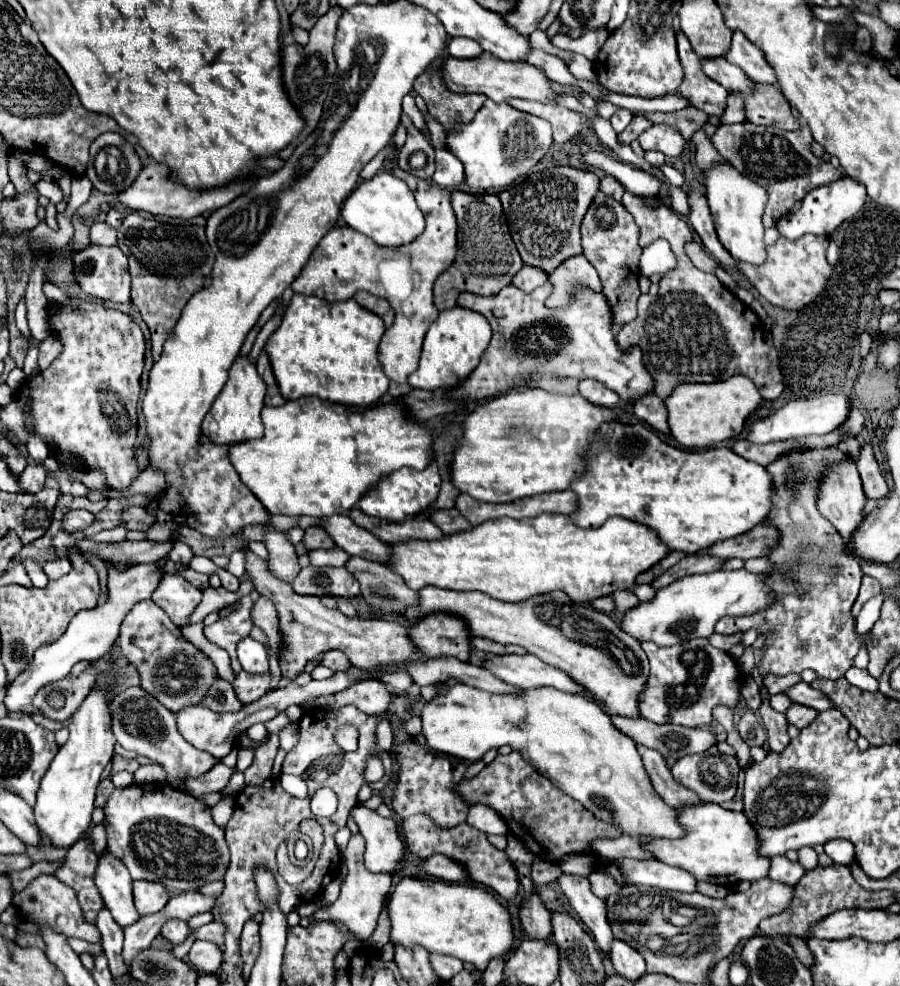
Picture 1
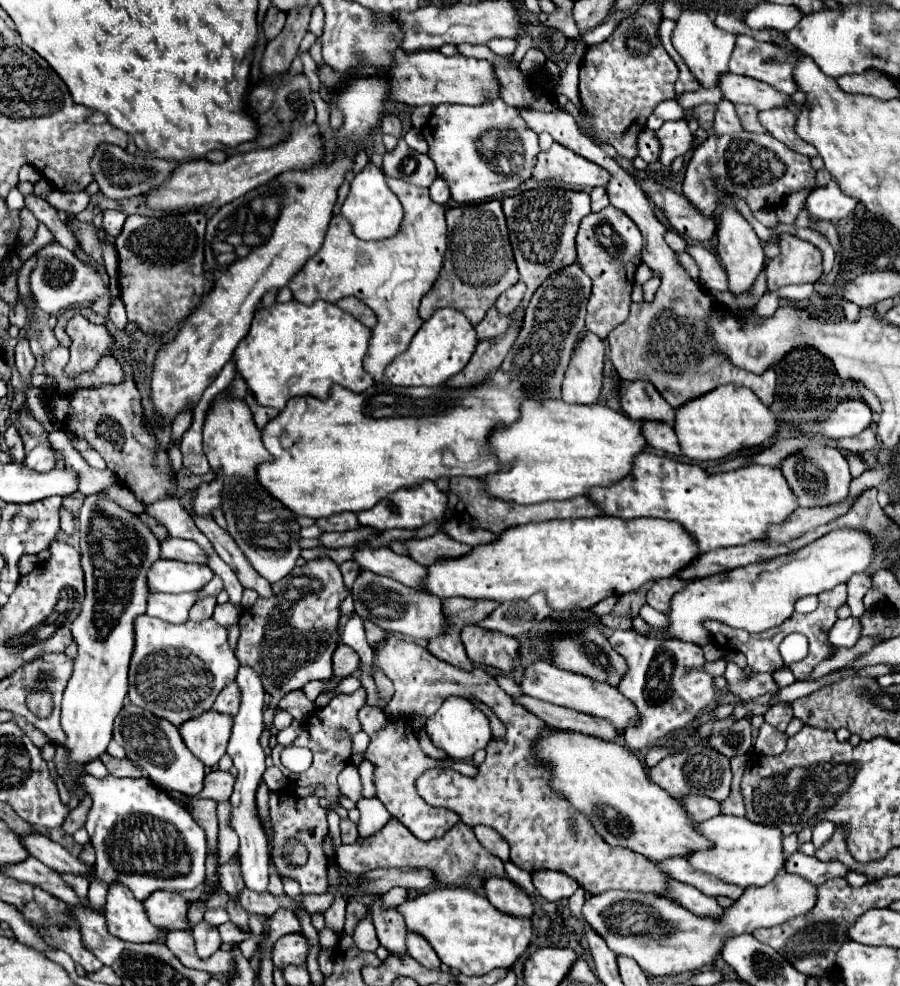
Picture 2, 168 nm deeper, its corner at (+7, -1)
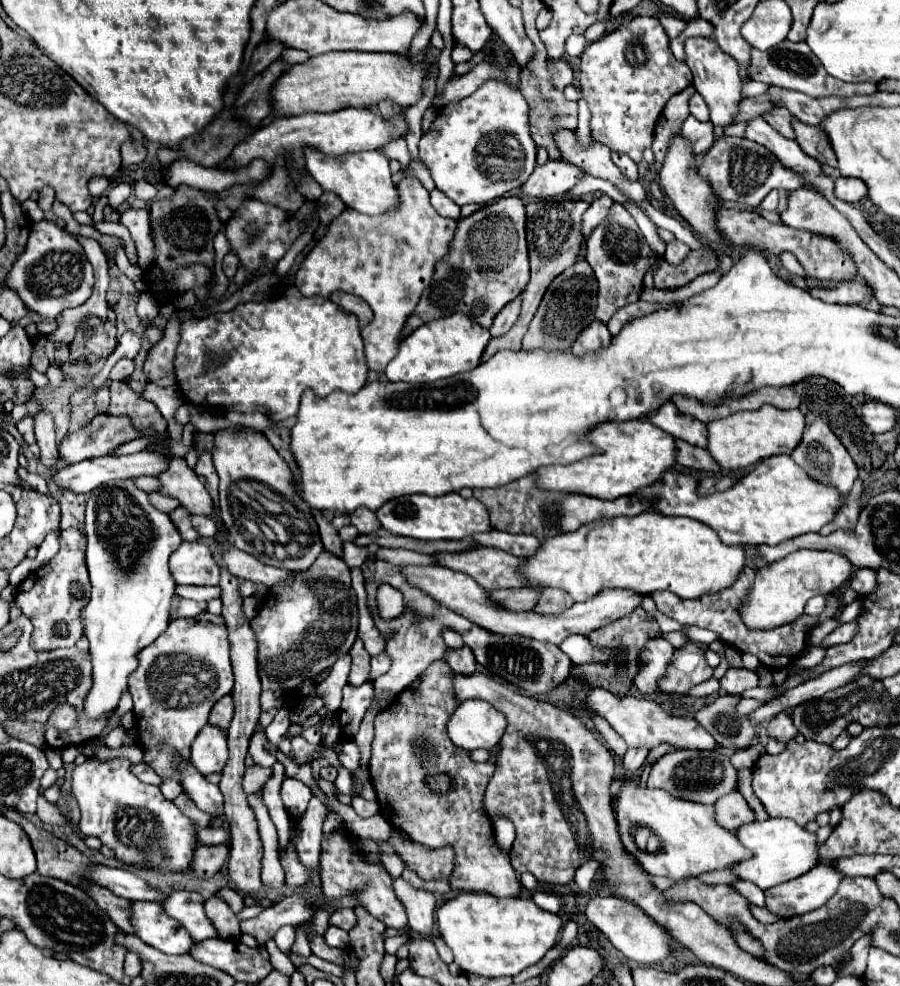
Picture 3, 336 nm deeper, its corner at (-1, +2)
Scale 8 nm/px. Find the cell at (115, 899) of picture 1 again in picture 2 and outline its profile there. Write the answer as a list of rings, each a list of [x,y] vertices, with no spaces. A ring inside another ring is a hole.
[[[116,882],[110,884],[104,916],[108,920],[108,930],[118,936],[124,942],[136,942],[136,944],[164,944],[166,934],[162,928],[156,928],[146,912],[144,904],[138,902],[124,884]]]

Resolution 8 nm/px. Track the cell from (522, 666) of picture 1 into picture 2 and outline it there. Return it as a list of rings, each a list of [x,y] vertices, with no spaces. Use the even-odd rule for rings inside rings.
[[[536,662],[536,664],[528,666],[524,672],[524,678],[520,682],[520,688],[524,690],[524,694],[528,694],[532,698],[540,698],[540,700],[552,702],[556,706],[566,706],[566,708],[584,712],[588,716],[604,718],[616,728],[618,734],[624,734],[626,728],[636,724],[636,720],[640,720],[640,716],[636,716],[636,706],[624,694],[620,694],[618,688],[614,688],[610,684],[598,684],[598,680],[588,680],[586,676],[574,674],[568,670],[560,670],[548,662]]]

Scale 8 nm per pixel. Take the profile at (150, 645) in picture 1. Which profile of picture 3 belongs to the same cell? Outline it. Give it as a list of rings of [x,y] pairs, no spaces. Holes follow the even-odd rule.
[[[202,615],[202,617],[180,617],[172,619],[168,629],[140,653],[140,665],[136,673],[132,673],[130,681],[130,695],[134,699],[134,715],[140,723],[144,723],[150,731],[150,741],[142,743],[144,749],[144,761],[162,777],[180,779],[176,777],[176,765],[172,765],[174,755],[180,753],[184,757],[190,755],[190,745],[196,737],[196,733],[208,723],[210,709],[218,699],[228,695],[234,687],[234,673],[232,673],[232,661],[230,661],[230,641],[228,641],[228,625],[220,615]],[[166,743],[162,751],[158,751],[158,745]]]

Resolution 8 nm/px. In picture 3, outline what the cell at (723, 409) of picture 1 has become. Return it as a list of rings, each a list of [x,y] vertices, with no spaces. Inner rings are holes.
[[[762,405],[756,411],[736,411],[724,419],[706,423],[708,429],[708,453],[724,471],[746,469],[752,463],[780,453],[792,453],[800,443],[804,431],[804,415],[798,409],[776,409],[772,405]]]

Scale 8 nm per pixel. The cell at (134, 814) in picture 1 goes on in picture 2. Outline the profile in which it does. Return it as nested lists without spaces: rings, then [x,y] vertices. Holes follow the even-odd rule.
[[[78,774],[74,778],[76,786],[84,790],[92,798],[92,808],[88,812],[84,828],[90,834],[90,842],[96,850],[96,880],[90,884],[88,900],[92,906],[102,908],[106,902],[106,888],[112,882],[122,882],[136,896],[146,900],[156,890],[194,890],[198,884],[204,882],[204,862],[206,862],[206,836],[204,830],[194,822],[190,812],[182,806],[170,800],[166,792],[162,792],[158,786],[154,786],[146,778],[94,778],[90,774]]]

